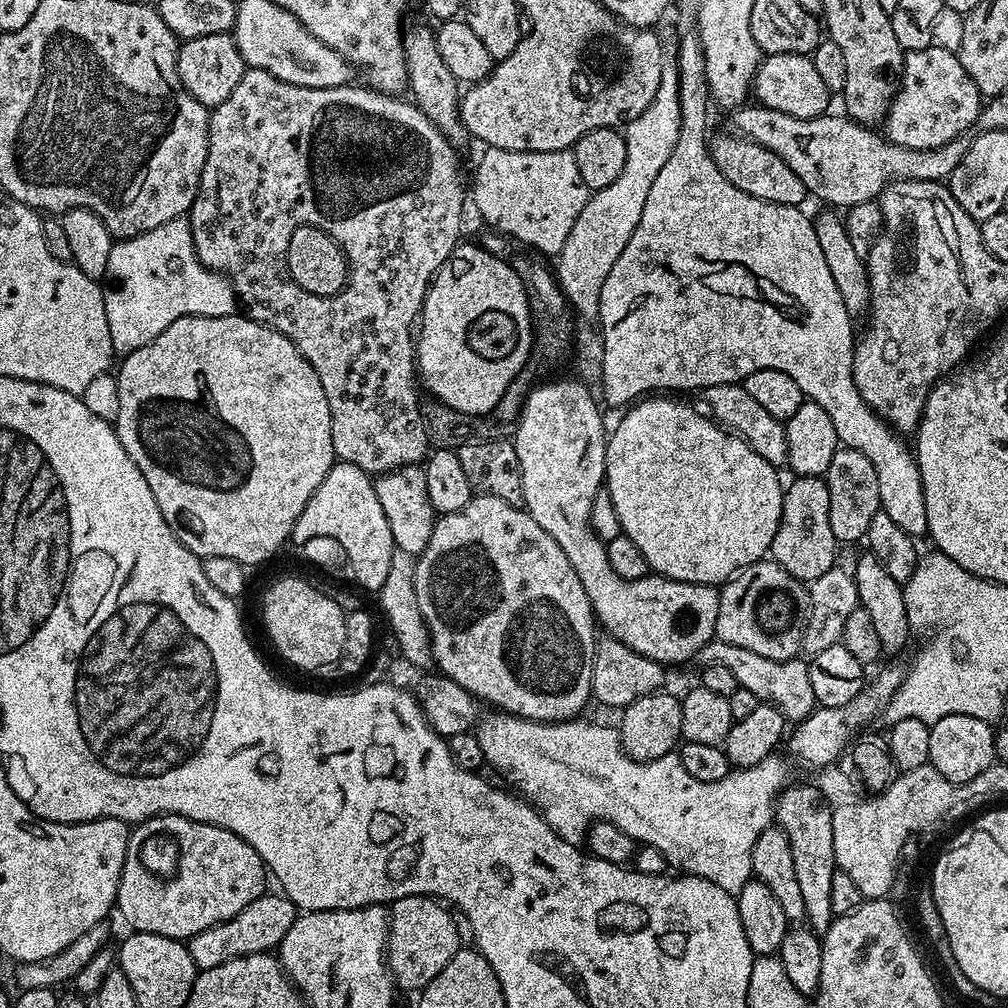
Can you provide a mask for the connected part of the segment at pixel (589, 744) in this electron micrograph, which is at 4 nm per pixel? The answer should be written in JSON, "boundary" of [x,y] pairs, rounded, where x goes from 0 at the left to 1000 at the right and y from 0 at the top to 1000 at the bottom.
{"boundary":[[[495,704],[489,705],[487,708],[489,710],[482,711],[483,709],[481,709],[470,723],[474,739],[478,742],[480,758],[484,762],[485,760],[493,762],[509,778],[507,781],[517,791],[527,795],[543,817],[562,835],[572,839],[578,838],[583,832],[585,815],[604,813],[613,818],[621,827],[625,827],[627,833],[634,835],[636,838],[651,840],[667,861],[675,861],[671,863],[685,869],[698,869],[704,875],[708,875],[708,879],[716,879],[716,883],[727,887],[732,886],[736,883],[736,879],[740,879],[742,873],[747,872],[746,844],[748,843],[748,835],[752,835],[752,827],[756,827],[767,816],[770,792],[784,778],[784,773],[782,774],[783,755],[781,753],[778,755],[776,751],[772,750],[774,748],[762,749],[760,752],[756,752],[756,756],[748,756],[748,760],[727,761],[726,765],[720,768],[720,772],[715,772],[713,776],[691,776],[681,765],[681,760],[677,760],[674,749],[664,748],[652,754],[630,754],[625,752],[619,746],[614,725],[610,721],[602,722],[599,718],[586,718],[585,715],[579,714],[580,712],[568,712],[559,716],[541,716],[538,714],[520,714],[516,710],[505,710],[504,707]]]}

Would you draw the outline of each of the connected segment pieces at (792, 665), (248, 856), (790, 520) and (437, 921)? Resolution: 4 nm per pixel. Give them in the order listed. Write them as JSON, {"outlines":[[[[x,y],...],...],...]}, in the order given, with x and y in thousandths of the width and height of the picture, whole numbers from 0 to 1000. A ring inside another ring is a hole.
{"outlines":[[[[708,633],[700,641],[696,641],[692,652],[697,661],[720,661],[732,673],[734,682],[744,685],[759,698],[767,698],[779,715],[793,716],[798,714],[812,699],[808,692],[808,681],[804,681],[803,656],[798,653],[789,655],[769,655],[756,653],[756,649],[748,649],[748,645],[736,645],[736,641],[728,641],[724,637]]],[[[151,810],[148,813],[141,813],[134,818],[127,826],[127,838],[125,839],[125,851],[121,859],[121,867],[117,875],[117,883],[115,884],[114,900],[119,901],[119,909],[128,917],[131,925],[148,925],[149,927],[161,927],[165,931],[173,931],[174,933],[186,934],[192,927],[200,927],[200,923],[208,923],[208,919],[216,919],[220,915],[224,915],[228,911],[232,911],[232,907],[244,903],[244,899],[248,899],[248,895],[252,895],[257,889],[263,888],[262,869],[264,873],[264,862],[262,852],[252,843],[252,839],[248,839],[240,831],[236,831],[236,827],[232,827],[223,821],[217,821],[211,817],[198,817],[195,813],[189,813],[184,810]]],[[[790,472],[787,477],[786,481],[783,479],[778,485],[776,514],[772,518],[772,530],[768,530],[764,552],[772,562],[776,562],[776,565],[780,565],[788,573],[805,577],[815,573],[815,569],[819,569],[819,565],[830,559],[831,538],[827,534],[827,526],[823,526],[823,486],[817,472]]],[[[404,889],[389,894],[385,907],[383,955],[394,981],[420,982],[438,966],[438,958],[442,958],[458,939],[457,918],[454,913],[452,918],[451,912],[453,910],[436,892],[428,889]]]]}

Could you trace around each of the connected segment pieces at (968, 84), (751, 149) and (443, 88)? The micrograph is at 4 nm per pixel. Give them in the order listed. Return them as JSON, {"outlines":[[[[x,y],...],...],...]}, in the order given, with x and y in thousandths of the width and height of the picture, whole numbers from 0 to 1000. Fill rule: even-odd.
{"outlines":[[[[926,46],[898,52],[897,68],[889,95],[875,120],[875,131],[885,143],[907,149],[923,149],[938,145],[946,137],[957,134],[967,124],[974,106],[974,96],[966,77],[954,69],[947,51]]],[[[707,134],[704,139],[704,150],[712,169],[716,169],[716,173],[720,173],[720,177],[728,181],[732,188],[748,192],[748,196],[756,196],[760,200],[797,203],[797,198],[803,193],[800,185],[796,185],[796,177],[792,177],[792,173],[788,173],[788,169],[784,169],[784,165],[780,165],[780,161],[776,161],[772,153],[760,149],[758,145],[752,145],[752,141],[741,139],[736,134],[725,134]]],[[[406,23],[400,29],[401,33],[401,61],[405,70],[405,82],[407,84],[408,98],[413,107],[431,121],[431,125],[440,137],[450,145],[465,142],[466,136],[461,129],[460,123],[456,120],[456,97],[458,94],[458,84],[456,80],[446,73],[446,68],[442,66],[442,62],[438,62],[438,54],[435,54],[432,31],[421,24]]]]}

